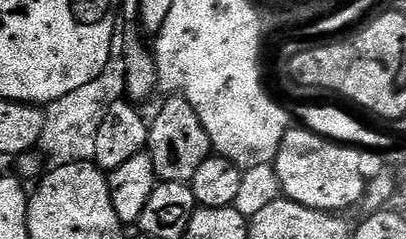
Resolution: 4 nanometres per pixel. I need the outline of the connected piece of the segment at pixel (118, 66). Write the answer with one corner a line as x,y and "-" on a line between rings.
121,19
115,23
112,34
112,57
104,66
103,73
82,88
69,93
66,97
56,99
46,106
44,129
39,144
40,152
52,160
54,166
69,163
92,162
95,155
96,137
110,105
118,102
125,94
126,63
124,55
126,23

